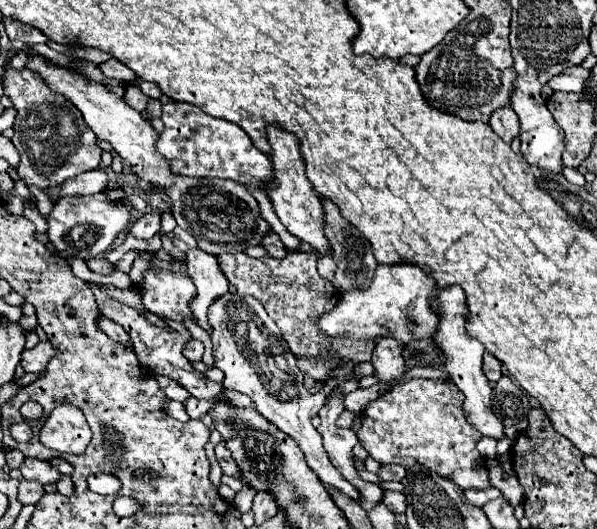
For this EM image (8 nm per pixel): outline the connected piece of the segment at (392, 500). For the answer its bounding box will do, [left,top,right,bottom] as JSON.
[381,491,405,513]

